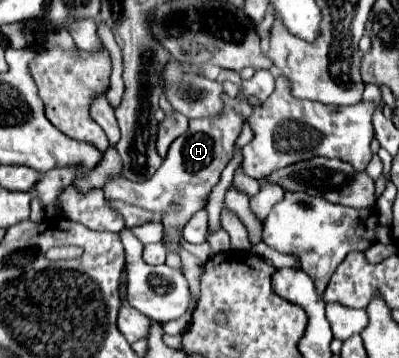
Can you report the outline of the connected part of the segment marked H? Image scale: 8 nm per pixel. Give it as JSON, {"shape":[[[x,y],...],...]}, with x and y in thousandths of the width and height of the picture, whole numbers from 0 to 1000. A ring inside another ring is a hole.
{"shape":[[[566,310],[531,332],[481,332],[471,366],[426,405],[426,422],[411,455],[401,461],[401,472],[386,483],[381,500],[371,500],[366,511],[336,511],[306,489],[276,494],[256,522],[261,556],[346,573],[376,589],[401,589],[416,648],[411,668],[419,679],[419,698],[446,709],[456,640],[491,589],[511,584],[521,545],[531,539],[531,522],[551,500],[556,472],[581,444],[586,399],[602,377],[607,344],[612,344],[607,327],[591,321],[586,310]],[[436,567],[446,575],[444,581],[431,575]]]}

